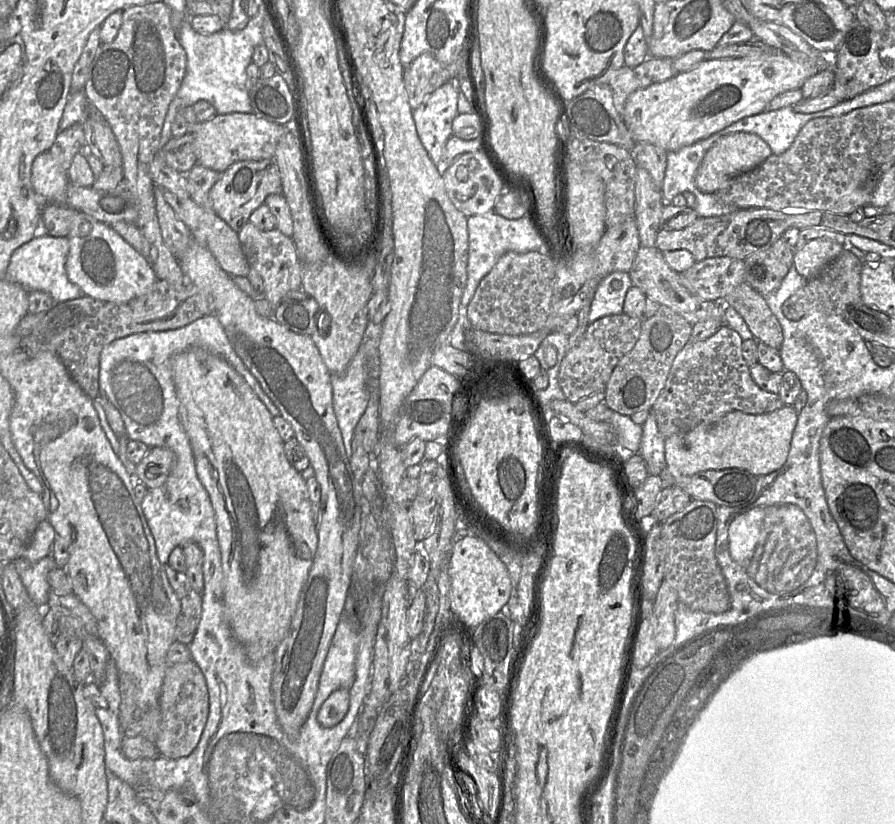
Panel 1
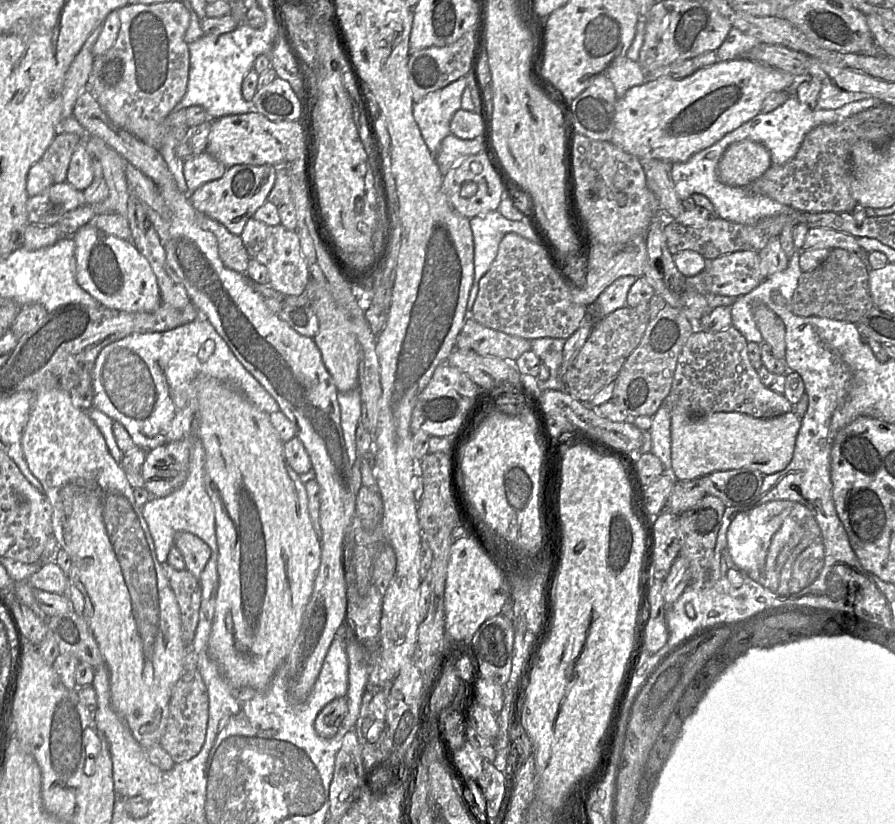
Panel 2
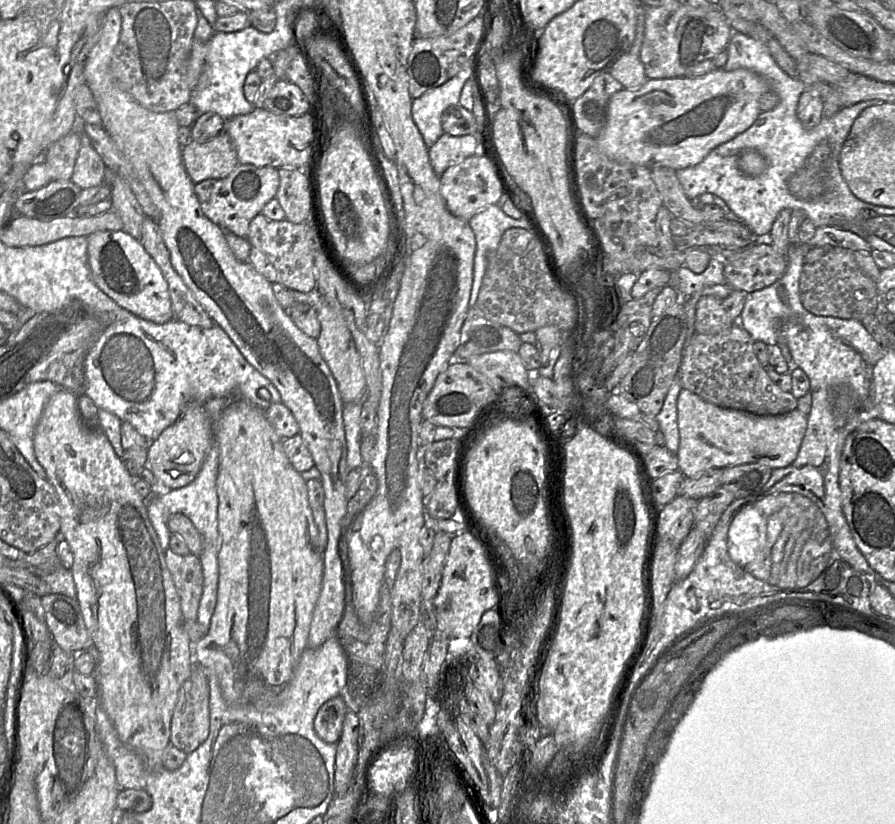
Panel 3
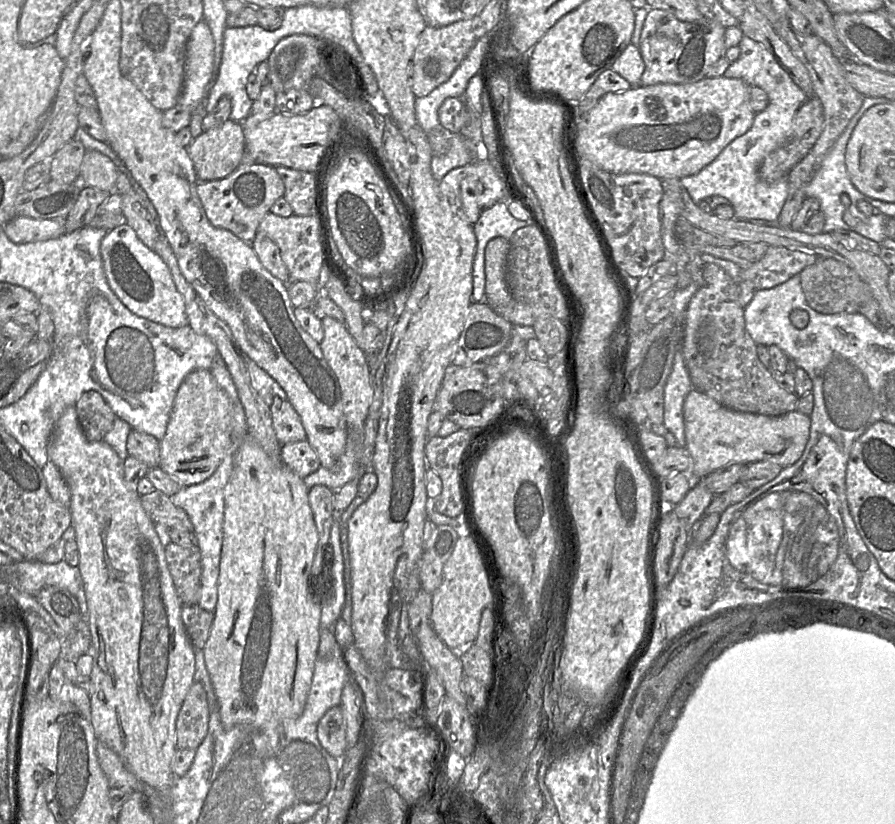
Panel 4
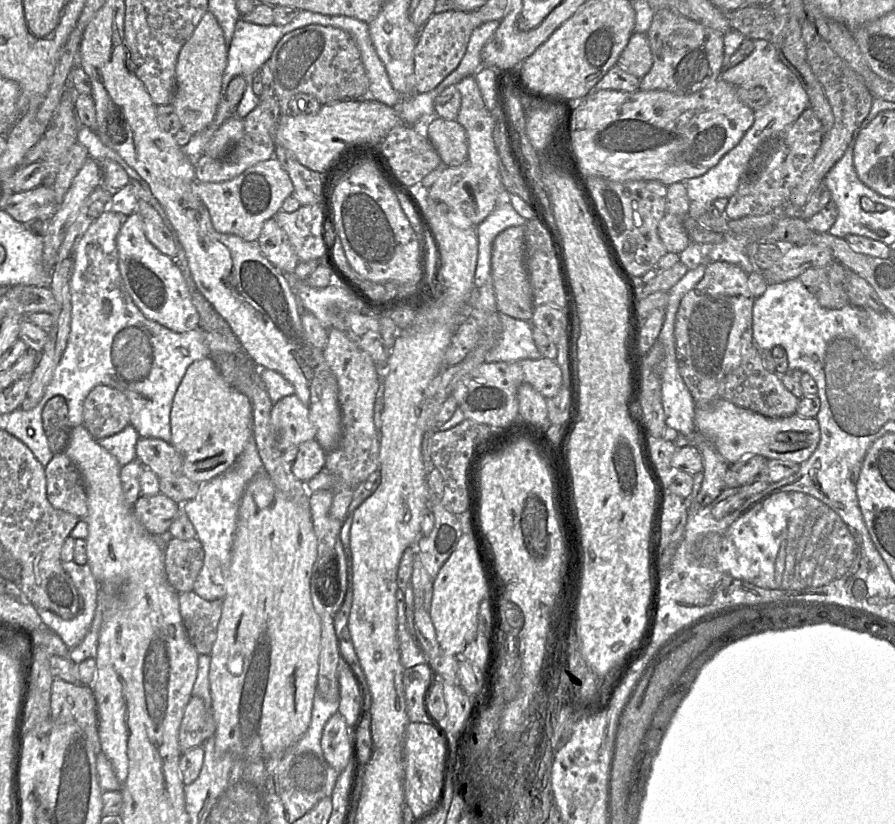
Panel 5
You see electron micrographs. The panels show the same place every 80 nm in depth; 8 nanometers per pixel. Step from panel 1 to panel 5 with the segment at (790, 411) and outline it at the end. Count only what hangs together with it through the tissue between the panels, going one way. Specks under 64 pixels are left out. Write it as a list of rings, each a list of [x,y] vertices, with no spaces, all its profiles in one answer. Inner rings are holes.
[[[717,399],[708,408],[696,407],[694,423],[698,433],[708,439],[729,464],[753,455],[801,464],[809,459],[820,441],[820,427],[815,417],[803,418],[795,413],[769,418],[724,399]]]

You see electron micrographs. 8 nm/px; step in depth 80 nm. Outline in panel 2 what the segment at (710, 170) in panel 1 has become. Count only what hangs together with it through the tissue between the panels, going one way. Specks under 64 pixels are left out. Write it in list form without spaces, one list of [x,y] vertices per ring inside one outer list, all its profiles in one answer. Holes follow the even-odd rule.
[[[755,141],[731,144],[718,164],[719,180],[729,186],[748,187],[771,166],[768,149]]]

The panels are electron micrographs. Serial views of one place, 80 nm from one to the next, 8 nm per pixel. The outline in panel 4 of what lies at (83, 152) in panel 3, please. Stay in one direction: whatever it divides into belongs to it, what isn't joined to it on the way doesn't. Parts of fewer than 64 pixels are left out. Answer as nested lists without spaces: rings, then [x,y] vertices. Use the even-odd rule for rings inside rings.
[[[87,150],[81,163],[79,181],[84,186],[113,193],[119,172],[118,166],[109,157]]]

